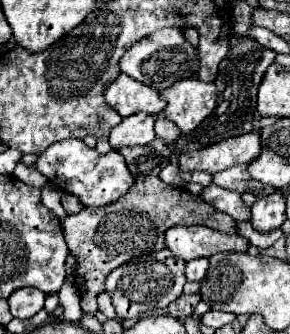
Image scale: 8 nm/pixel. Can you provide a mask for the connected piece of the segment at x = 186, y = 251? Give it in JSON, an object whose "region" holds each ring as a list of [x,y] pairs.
{"region":[[[173,226],[165,232],[165,246],[173,256],[189,262],[217,252],[245,252],[249,240],[241,234],[225,234],[207,226]]]}

